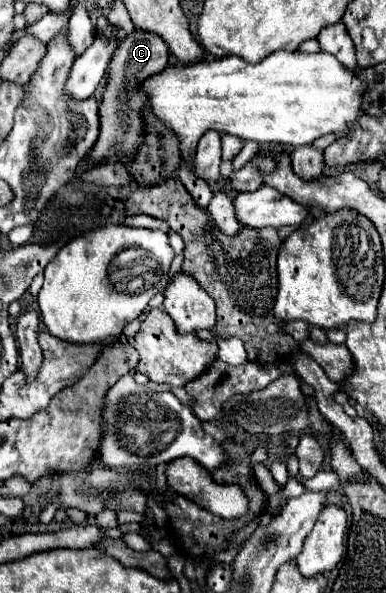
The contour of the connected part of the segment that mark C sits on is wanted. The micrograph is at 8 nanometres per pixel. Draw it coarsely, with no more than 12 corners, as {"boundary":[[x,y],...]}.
{"boundary":[[135,29],[119,41],[91,151],[131,159],[143,139],[139,83],[169,49]]}

